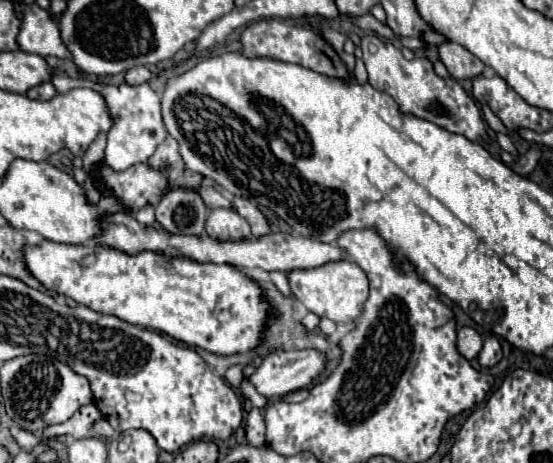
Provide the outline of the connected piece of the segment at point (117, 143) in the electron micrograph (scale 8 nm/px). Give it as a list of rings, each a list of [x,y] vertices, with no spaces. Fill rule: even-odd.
[[[55,71],[52,83],[57,92],[67,92],[77,87],[89,87],[96,88],[100,94],[104,94],[108,108],[110,108],[110,114],[112,114],[112,120],[114,120],[114,126],[108,132],[108,144],[106,144],[102,162],[116,172],[122,172],[134,164],[146,162],[154,154],[156,146],[168,134],[166,126],[162,122],[162,114],[160,114],[160,98],[150,88],[148,82],[144,82],[140,86],[128,86],[128,84],[100,86],[100,84],[92,84],[92,81],[87,78],[71,79],[64,73]]]

